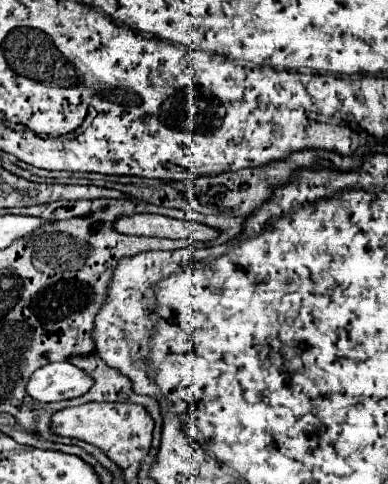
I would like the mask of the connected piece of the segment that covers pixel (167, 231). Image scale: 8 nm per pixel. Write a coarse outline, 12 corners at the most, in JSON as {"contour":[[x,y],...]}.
{"contour":[[158,214],[120,216],[114,230],[126,236],[212,240],[210,226]]}

